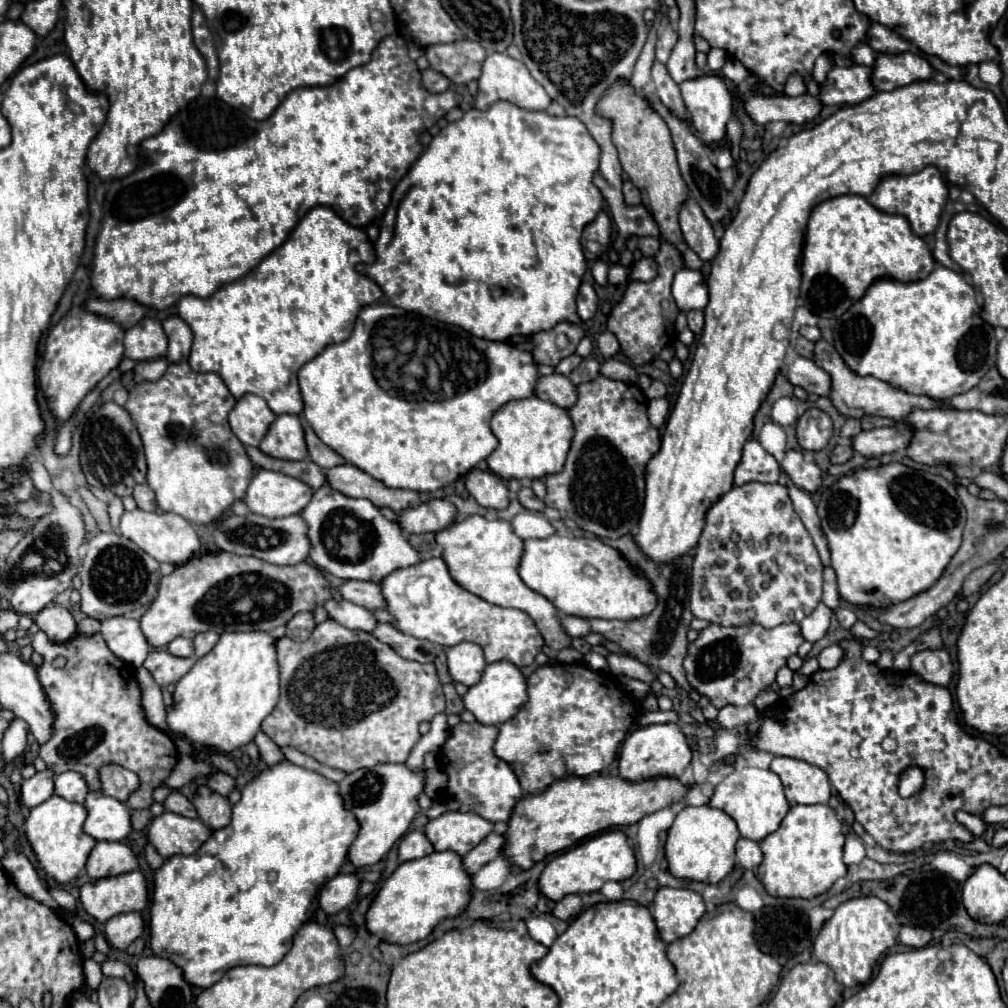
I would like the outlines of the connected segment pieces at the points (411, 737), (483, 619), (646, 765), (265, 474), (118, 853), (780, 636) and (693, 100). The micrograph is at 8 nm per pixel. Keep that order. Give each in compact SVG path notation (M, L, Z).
M325 620L305 642L293 642L283 636L275 646L281 672L281 698L275 710L263 720L261 730L277 746L293 746L329 768L353 772L377 764L401 764L421 738L419 724L429 722L445 710L445 696L435 664L401 658L391 646L385 646L369 632L349 630Z
M429 558L415 566L391 572L381 580L385 610L393 616L393 626L413 638L429 640L441 646L457 642L475 642L483 648L487 662L511 662L519 668L531 666L535 654L543 648L543 636L535 622L523 610L501 608L461 588L447 572L443 558Z
M651 724L631 732L619 754L619 776L627 782L643 782L651 778L679 778L691 764L691 748L677 724Z
M257 470L243 500L255 514L283 518L299 514L309 504L311 496L313 490L309 490L305 482L297 482L297 478L271 470Z
M97 842L87 858L85 870L91 878L117 876L133 872L137 868L137 858L129 846L121 842Z
M709 624L703 628L687 648L687 658L683 662L689 684L701 694L707 696L715 708L727 704L747 706L759 692L769 688L775 682L779 668L787 664L787 658L797 654L799 644L803 642L799 624L781 624L775 628L763 626L741 626L741 628L723 628Z
M705 74L683 82L681 94L697 136L709 146L723 142L725 126L733 114L733 98L723 78L717 74Z

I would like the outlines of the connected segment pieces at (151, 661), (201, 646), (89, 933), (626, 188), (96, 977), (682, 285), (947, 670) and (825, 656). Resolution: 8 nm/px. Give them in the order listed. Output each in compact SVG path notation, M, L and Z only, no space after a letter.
M153 650L153 652L149 652L143 666L151 672L153 680L159 686L169 686L169 684L175 684L181 676L185 676L191 670L191 666L195 664L195 660L197 658L193 658L193 656L177 658L177 656L169 654L167 650Z
M213 632L197 634L197 636L193 638L195 656L197 656L197 658L203 658L207 652L211 652L211 648L217 644L217 640L219 640L219 634L213 634Z
M73 920L71 926L79 938L87 938L87 940L95 938L95 928L87 920Z
M629 180L623 184L623 196L625 196L625 204L627 204L627 206L637 206L637 204L641 202L639 190L637 190Z
M91 958L86 959L83 963L83 973L85 976L85 983L93 990L96 990L103 977L100 964Z
M681 268L673 280L673 298L681 312L703 310L709 302L707 284L701 272Z
M919 650L911 656L909 674L929 684L947 686L953 676L951 658L945 650Z
M827 646L817 658L819 660L819 668L821 670L831 670L843 660L843 656L845 656L845 650L841 646Z

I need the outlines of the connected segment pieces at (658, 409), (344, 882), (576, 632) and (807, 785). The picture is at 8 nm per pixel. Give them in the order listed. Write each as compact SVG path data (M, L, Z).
M657 398L657 400L649 400L649 420L655 428L663 426L669 414L669 404L665 398Z
M337 874L321 888L319 908L329 916L341 912L357 898L357 886L359 880L355 878L355 874Z
M561 616L561 626L563 630L571 636L571 638L581 638L585 634L591 632L589 624L583 620L583 618L577 618L577 616Z
M775 756L771 770L781 778L789 804L827 804L831 786L827 774L807 762Z

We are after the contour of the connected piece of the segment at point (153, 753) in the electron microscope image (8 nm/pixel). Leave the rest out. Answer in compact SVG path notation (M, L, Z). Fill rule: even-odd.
M39 630L33 636L31 646L43 656L37 676L53 712L53 734L45 744L41 744L41 760L55 774L67 770L79 772L89 790L97 790L97 770L101 766L109 762L125 766L141 778L141 790L129 798L127 806L133 810L149 808L153 804L153 788L161 786L169 776L179 752L163 730L147 724L141 708L141 690L135 680L135 668L113 656L101 634L77 634L69 642L55 644ZM57 656L67 660L63 668L53 666Z

